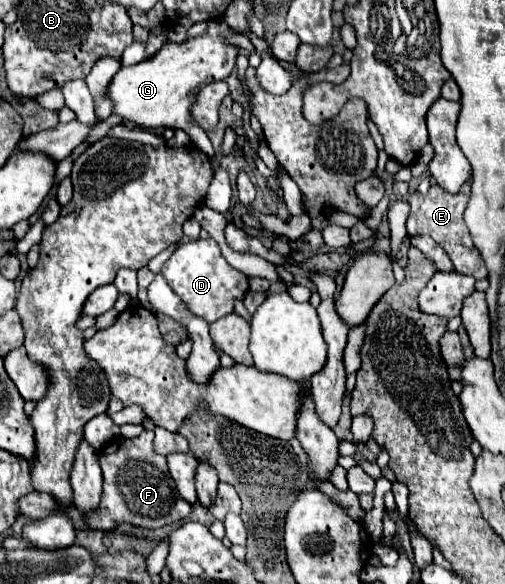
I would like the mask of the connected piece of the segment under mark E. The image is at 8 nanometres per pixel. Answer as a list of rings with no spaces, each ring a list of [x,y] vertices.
[[[467,180],[461,186],[459,194],[449,194],[439,184],[433,184],[427,196],[421,196],[417,192],[413,196],[409,196],[407,202],[411,206],[411,212],[409,212],[409,218],[407,218],[407,232],[409,232],[409,236],[421,236],[421,234],[431,236],[449,254],[457,272],[469,274],[477,280],[485,280],[487,274],[489,274],[487,266],[485,266],[479,250],[475,248],[473,238],[467,230],[465,220],[463,220],[463,210],[465,210],[467,200],[469,200],[469,188],[471,188],[471,182]]]

